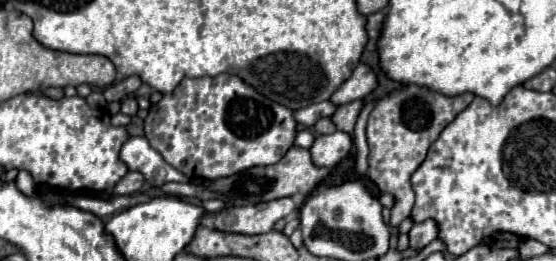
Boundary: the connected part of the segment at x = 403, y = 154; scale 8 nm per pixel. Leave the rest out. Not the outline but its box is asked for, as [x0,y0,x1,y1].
[367,84,473,226]

